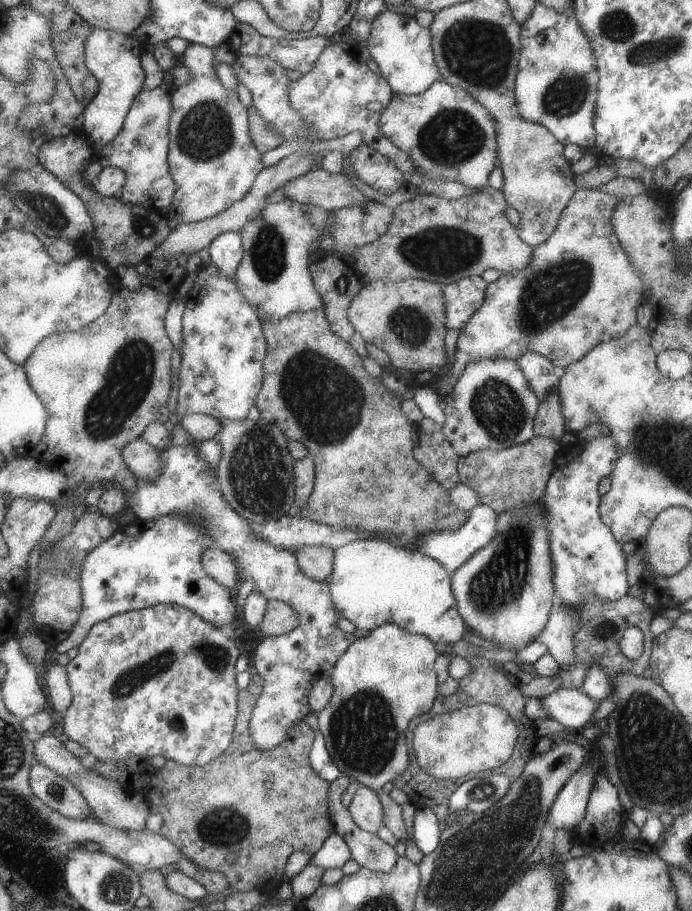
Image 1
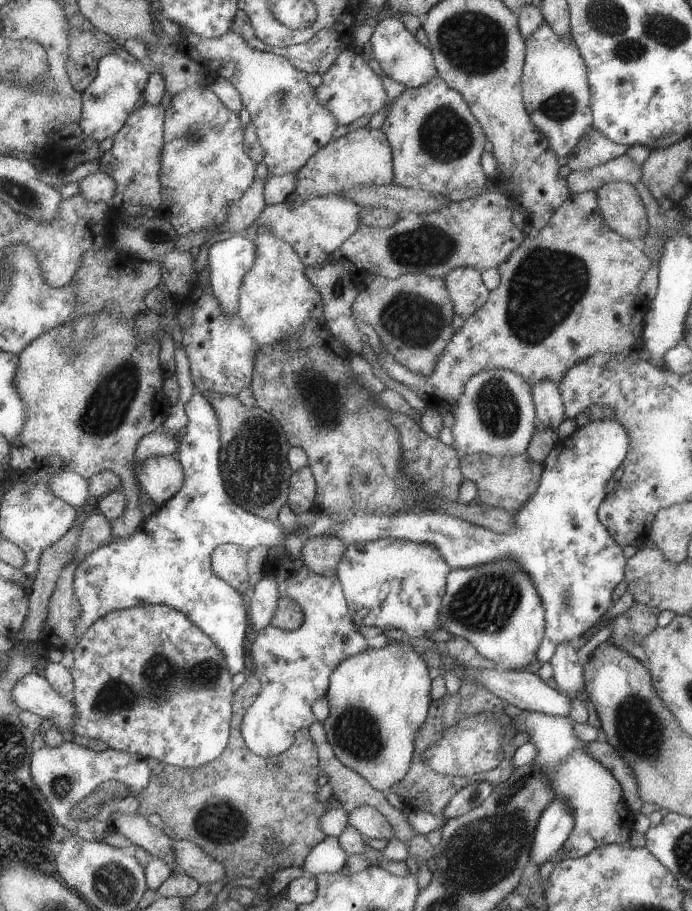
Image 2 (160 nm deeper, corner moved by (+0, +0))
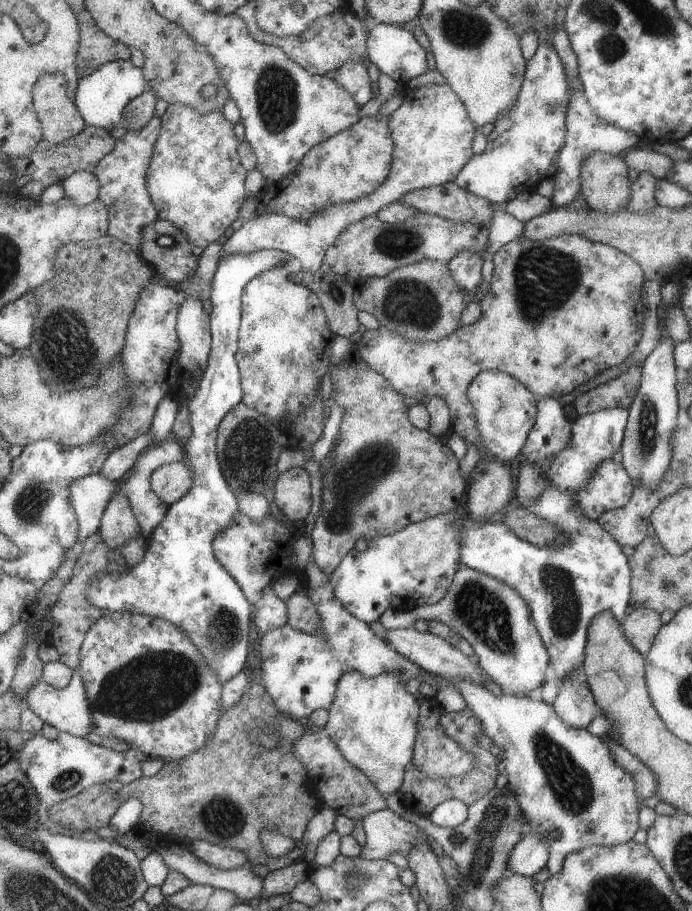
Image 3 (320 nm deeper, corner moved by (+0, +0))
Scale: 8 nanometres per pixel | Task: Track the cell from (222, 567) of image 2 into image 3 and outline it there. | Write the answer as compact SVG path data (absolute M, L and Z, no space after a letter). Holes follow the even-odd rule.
M239 513L234 518L234 523L230 524L226 530L219 531L214 540L214 553L218 561L223 565L228 573L238 583L245 597L251 604L262 598L265 588L280 577L287 577L287 570L291 568L289 560L292 556L293 543L299 538L302 532L292 523L284 523L268 513L259 522L249 519L243 513Z

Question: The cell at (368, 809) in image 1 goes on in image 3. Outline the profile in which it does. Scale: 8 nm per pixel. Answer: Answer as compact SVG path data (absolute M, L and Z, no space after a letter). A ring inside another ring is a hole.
M385 808L366 814L361 820L365 834L359 857L364 859L385 859L389 854L407 856L418 843L427 843L427 836L415 826Z

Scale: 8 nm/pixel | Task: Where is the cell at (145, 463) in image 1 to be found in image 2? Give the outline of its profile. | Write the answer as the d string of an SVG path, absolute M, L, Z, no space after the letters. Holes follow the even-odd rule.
M151 456L139 469L141 488L158 505L165 505L185 483L185 472L176 456Z

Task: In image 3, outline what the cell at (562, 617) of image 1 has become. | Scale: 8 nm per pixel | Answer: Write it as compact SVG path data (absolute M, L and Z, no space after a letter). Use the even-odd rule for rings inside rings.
M577 669L559 681L557 696L553 702L554 711L571 728L585 729L597 712L594 696L585 681L577 678Z

